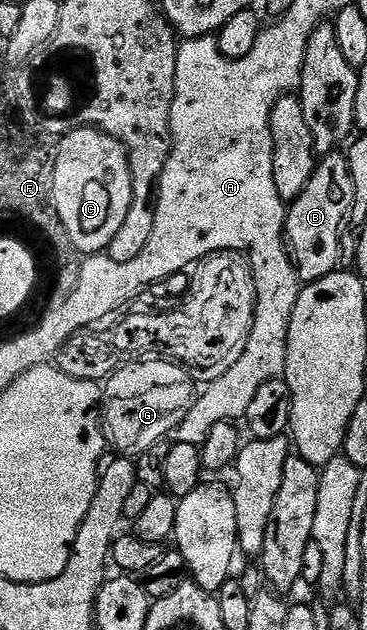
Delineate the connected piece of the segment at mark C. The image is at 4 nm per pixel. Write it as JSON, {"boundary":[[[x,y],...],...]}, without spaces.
{"boundary":[[[97,127],[79,128],[64,134],[56,145],[56,172],[53,182],[54,204],[64,224],[68,241],[75,250],[87,256],[108,249],[116,232],[123,226],[133,199],[133,177],[130,175],[129,155],[122,142],[98,130]]]}

